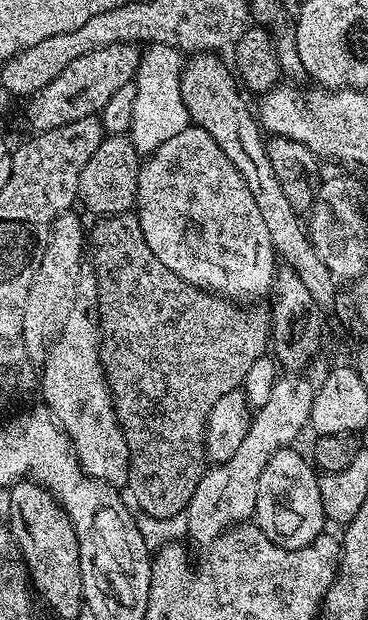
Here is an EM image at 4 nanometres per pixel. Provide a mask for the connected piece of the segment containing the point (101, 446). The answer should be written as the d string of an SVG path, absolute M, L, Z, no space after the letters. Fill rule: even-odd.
M81 278L77 284L78 293L74 298L74 308L63 326L61 336L48 349L43 361L45 373L39 376L39 392L44 407L53 414L62 432L69 437L73 444L73 453L81 463L81 468L87 475L104 484L121 486L129 479L129 447L123 434L121 424L117 421L117 411L113 405L113 392L110 381L105 379L105 368L101 364L101 341L103 333L98 321L98 281Z

